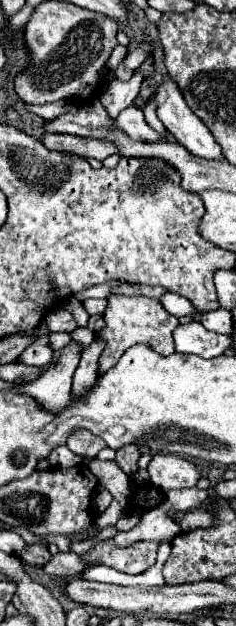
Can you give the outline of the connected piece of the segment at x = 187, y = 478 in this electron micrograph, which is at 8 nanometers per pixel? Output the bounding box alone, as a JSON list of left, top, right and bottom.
[147,453,201,493]

